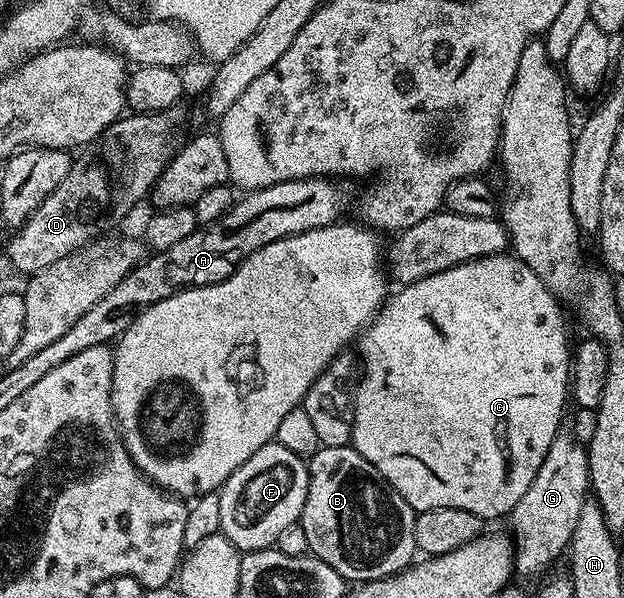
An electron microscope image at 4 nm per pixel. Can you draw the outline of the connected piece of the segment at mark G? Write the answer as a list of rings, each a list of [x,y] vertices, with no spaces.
[[[561,428],[551,446],[547,449],[547,456],[543,459],[543,464],[539,465],[539,470],[535,478],[527,487],[527,492],[523,494],[523,500],[515,504],[511,515],[513,530],[513,569],[518,575],[525,578],[533,578],[540,570],[545,569],[557,557],[566,553],[569,541],[574,532],[575,520],[579,516],[579,508],[587,501],[587,493],[590,491],[589,485],[589,456],[584,445],[577,443],[577,438],[567,428]]]

